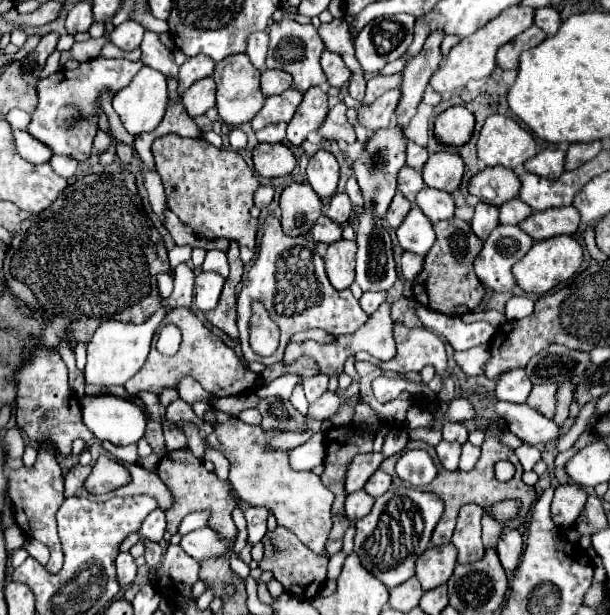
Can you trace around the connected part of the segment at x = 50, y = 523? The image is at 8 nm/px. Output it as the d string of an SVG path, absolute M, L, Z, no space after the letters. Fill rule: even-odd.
M49 440L39 442L39 454L37 460L31 468L19 468L19 470L11 470L9 474L9 496L13 500L13 508L15 508L15 522L19 524L19 528L31 536L41 540L43 544L49 546L51 550L51 558L47 562L47 570L51 574L57 574L63 566L63 550L61 550L61 542L57 536L57 522L55 522L55 514L59 510L59 506L63 504L65 496L63 496L63 472L57 460L57 452L53 448L53 444Z

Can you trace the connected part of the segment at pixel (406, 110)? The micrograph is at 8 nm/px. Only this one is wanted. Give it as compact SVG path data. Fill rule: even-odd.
M431 32L431 36L427 36L425 46L419 52L419 56L415 56L415 60L409 60L405 64L403 82L401 82L401 102L395 110L397 124L403 128L415 116L421 96L427 88L427 82L431 80L431 76L435 74L435 70L439 68L439 64L443 60L443 54L441 54L443 38L445 38L443 32Z

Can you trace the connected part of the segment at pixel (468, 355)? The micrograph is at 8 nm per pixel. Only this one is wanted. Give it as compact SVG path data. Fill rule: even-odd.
M481 346L481 348L465 350L465 352L455 352L455 360L467 376L479 376L479 374L483 374L483 364L489 358L487 354L489 354L487 348Z

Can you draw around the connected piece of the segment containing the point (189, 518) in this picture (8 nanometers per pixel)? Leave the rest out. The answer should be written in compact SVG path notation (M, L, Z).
M209 512L187 514L187 516L181 520L181 524L179 524L179 534L181 534L181 536L185 536L189 530L193 532L193 530L197 530L197 528L205 526L205 524L207 524L207 520L209 520Z

